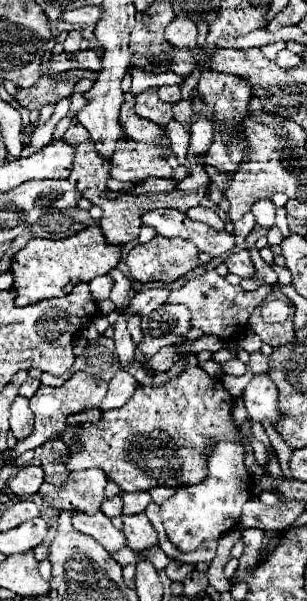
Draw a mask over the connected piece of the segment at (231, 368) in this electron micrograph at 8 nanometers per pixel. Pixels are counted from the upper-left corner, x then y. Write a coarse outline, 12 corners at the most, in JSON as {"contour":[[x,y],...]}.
{"contour":[[239,358],[223,364],[223,372],[243,376],[247,366]]}

